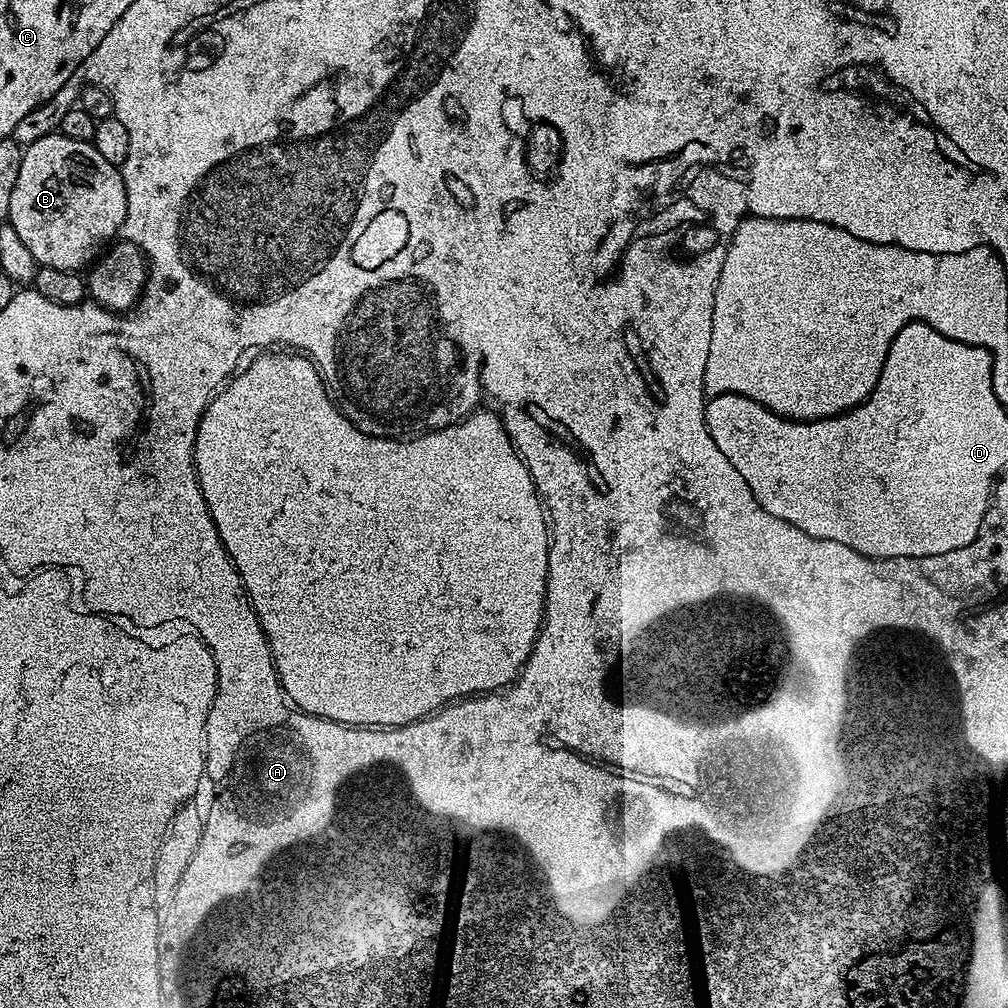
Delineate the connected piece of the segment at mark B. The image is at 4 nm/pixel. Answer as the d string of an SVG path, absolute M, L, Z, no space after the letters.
M41 134L38 142L24 148L22 170L18 170L18 182L14 182L14 194L10 194L8 223L18 232L37 265L64 272L87 269L101 255L105 245L117 239L125 218L126 186L120 169L106 162L91 142L78 142L59 134Z

